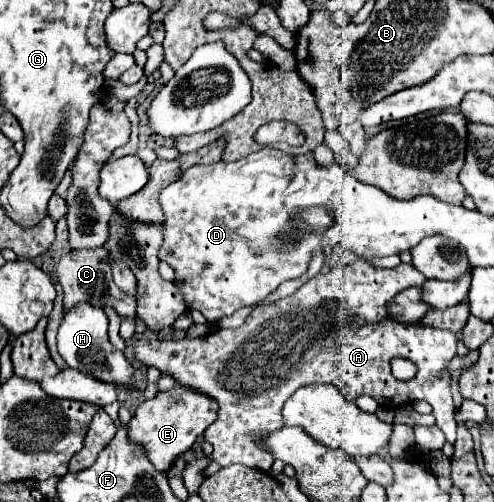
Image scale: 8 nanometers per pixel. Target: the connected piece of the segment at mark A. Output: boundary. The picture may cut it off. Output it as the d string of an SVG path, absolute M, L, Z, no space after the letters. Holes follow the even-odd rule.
M358 258L344 268L334 268L326 274L316 274L288 298L282 298L268 306L256 306L240 328L222 328L212 332L212 336L202 336L196 340L182 338L174 342L140 338L136 340L134 358L146 366L156 366L160 372L172 374L176 382L188 388L202 390L220 404L218 420L204 432L204 438L214 446L214 452L208 458L222 468L232 464L246 464L268 472L272 468L274 458L254 444L254 434L268 434L272 430L282 428L282 404L290 394L294 394L300 386L306 384L334 384L346 400L370 396L382 408L400 408L408 402L426 400L432 406L432 414L436 416L436 426L446 434L446 440L454 444L456 408L450 392L452 376L448 364L456 356L456 336L452 334L452 330L446 328L424 326L420 322L404 324L388 314L388 302L398 292L410 286L422 286L426 280L428 278L424 278L424 274L420 274L412 264L398 264L396 268L378 270L372 268L366 260ZM394 356L408 358L418 366L418 372L412 380L402 382L392 376L388 366Z

